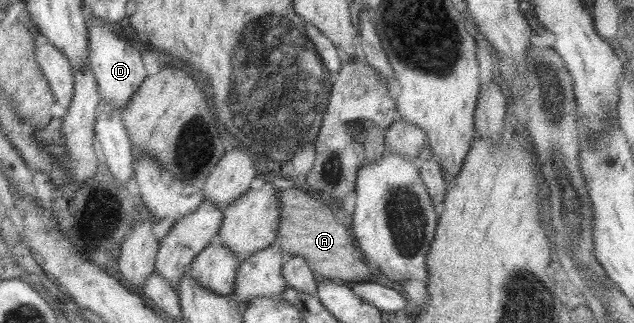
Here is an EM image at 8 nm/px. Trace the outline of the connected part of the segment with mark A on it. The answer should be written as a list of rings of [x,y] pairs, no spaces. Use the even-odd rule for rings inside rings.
[[[275,188],[277,202],[279,202],[279,223],[276,245],[283,254],[281,263],[289,256],[305,258],[305,264],[313,275],[320,276],[332,282],[341,281],[365,282],[370,272],[362,259],[350,231],[335,220],[333,208],[327,207],[313,195],[297,190],[296,188]],[[359,279],[359,281],[357,281]]]

